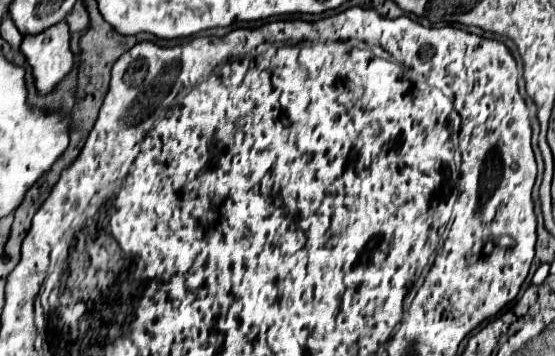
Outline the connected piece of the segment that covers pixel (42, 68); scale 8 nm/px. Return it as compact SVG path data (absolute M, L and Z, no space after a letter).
M60 21L36 35L24 35L20 51L34 69L40 95L48 95L74 65L66 21Z

